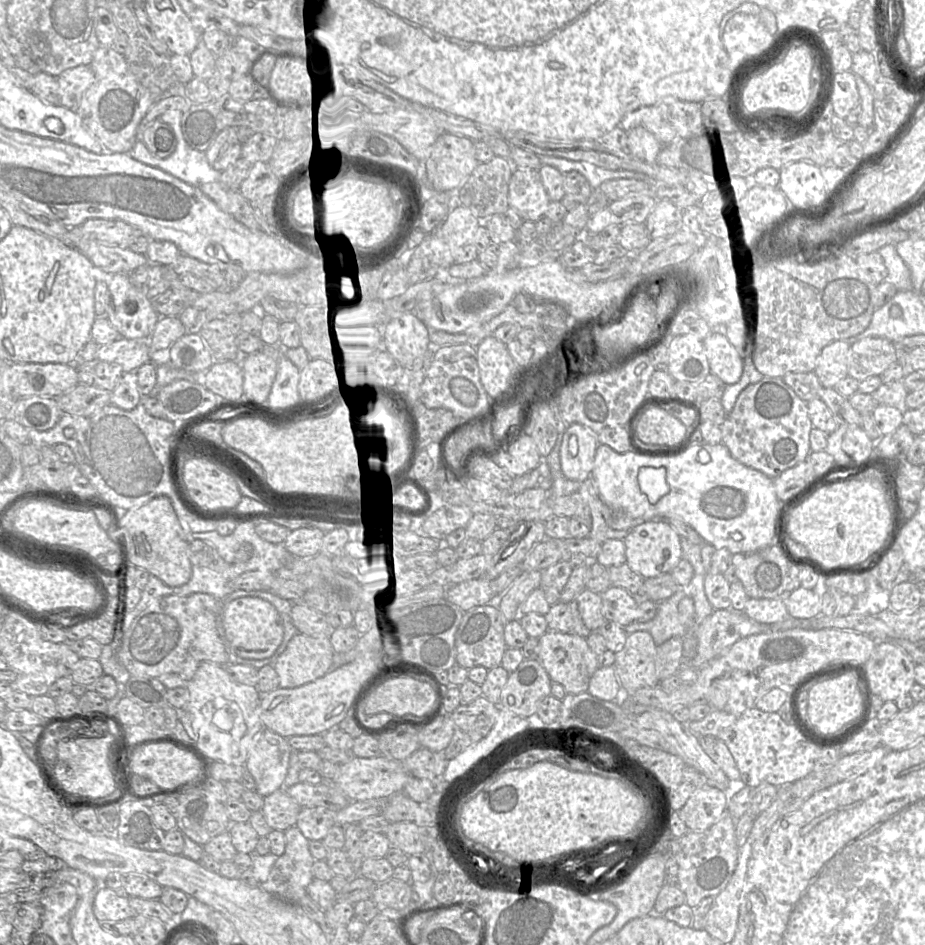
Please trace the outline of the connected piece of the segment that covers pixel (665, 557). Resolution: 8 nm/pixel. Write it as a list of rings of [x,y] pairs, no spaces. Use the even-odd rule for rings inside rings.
[[[647,520],[635,526],[623,539],[626,564],[642,578],[671,573],[682,559],[680,536],[666,520]]]

